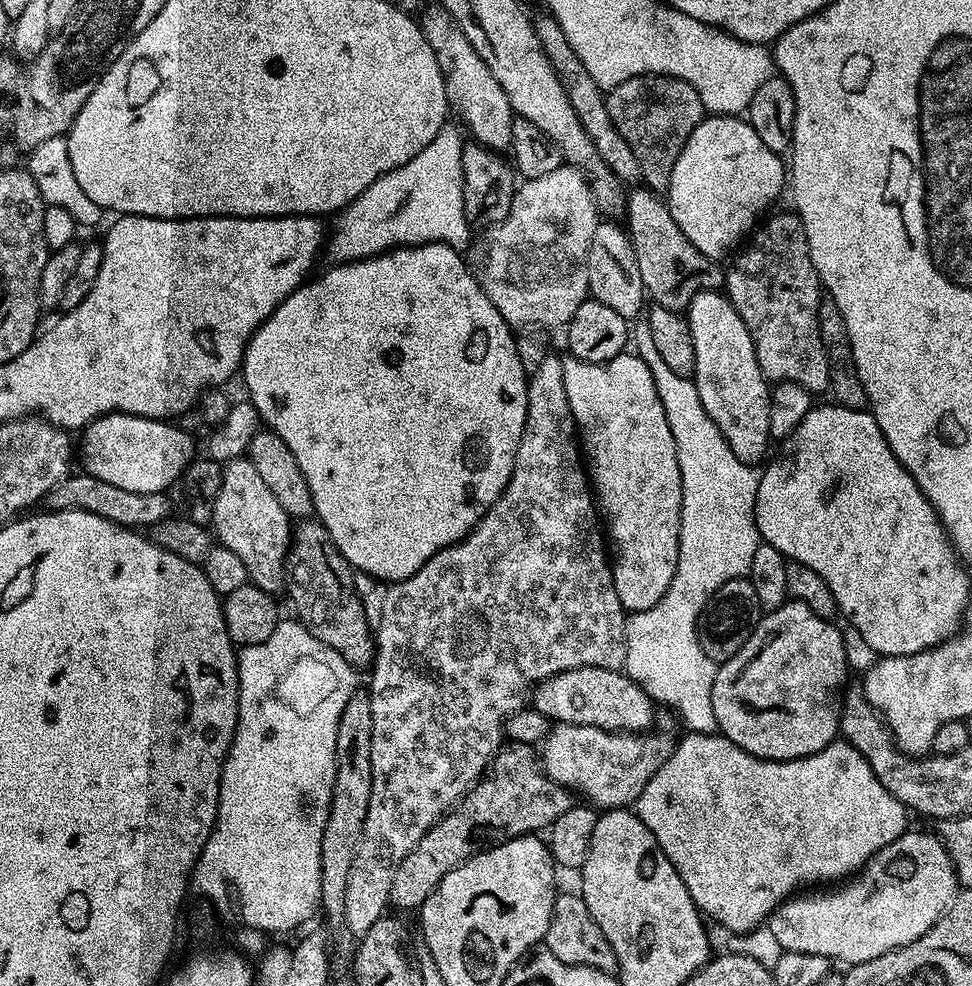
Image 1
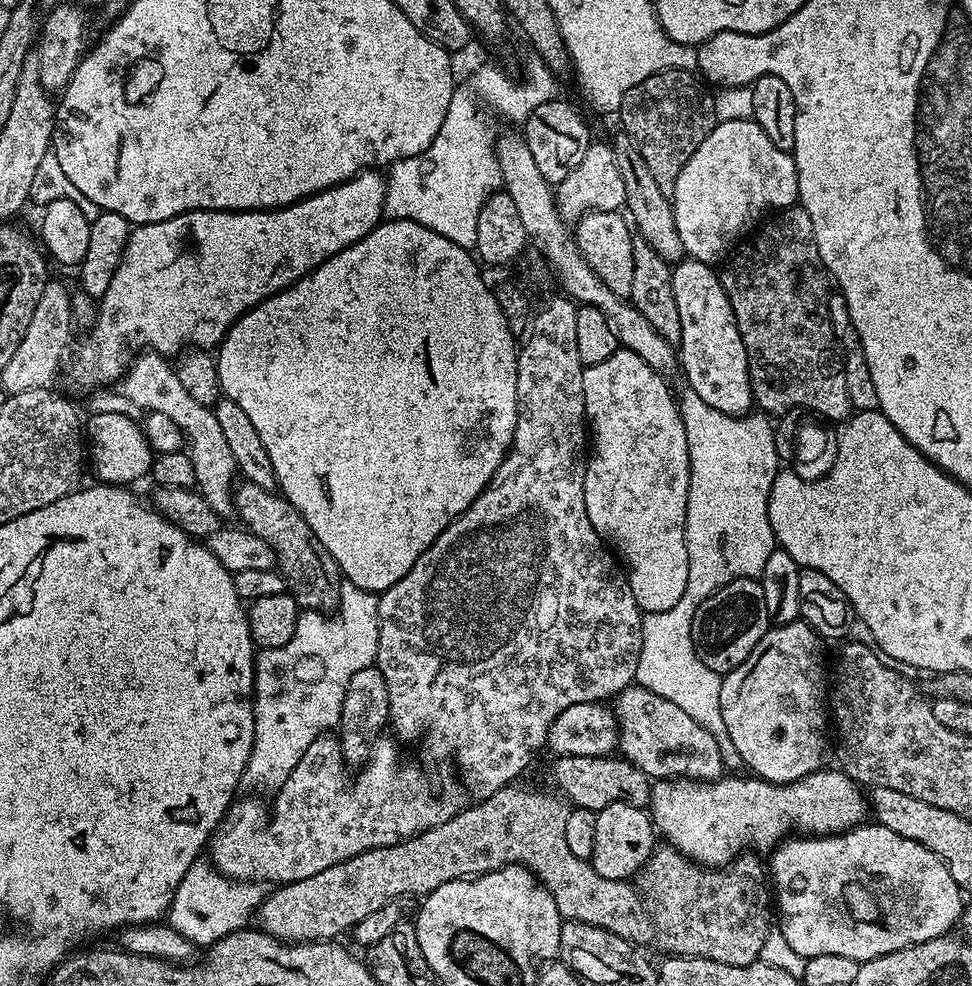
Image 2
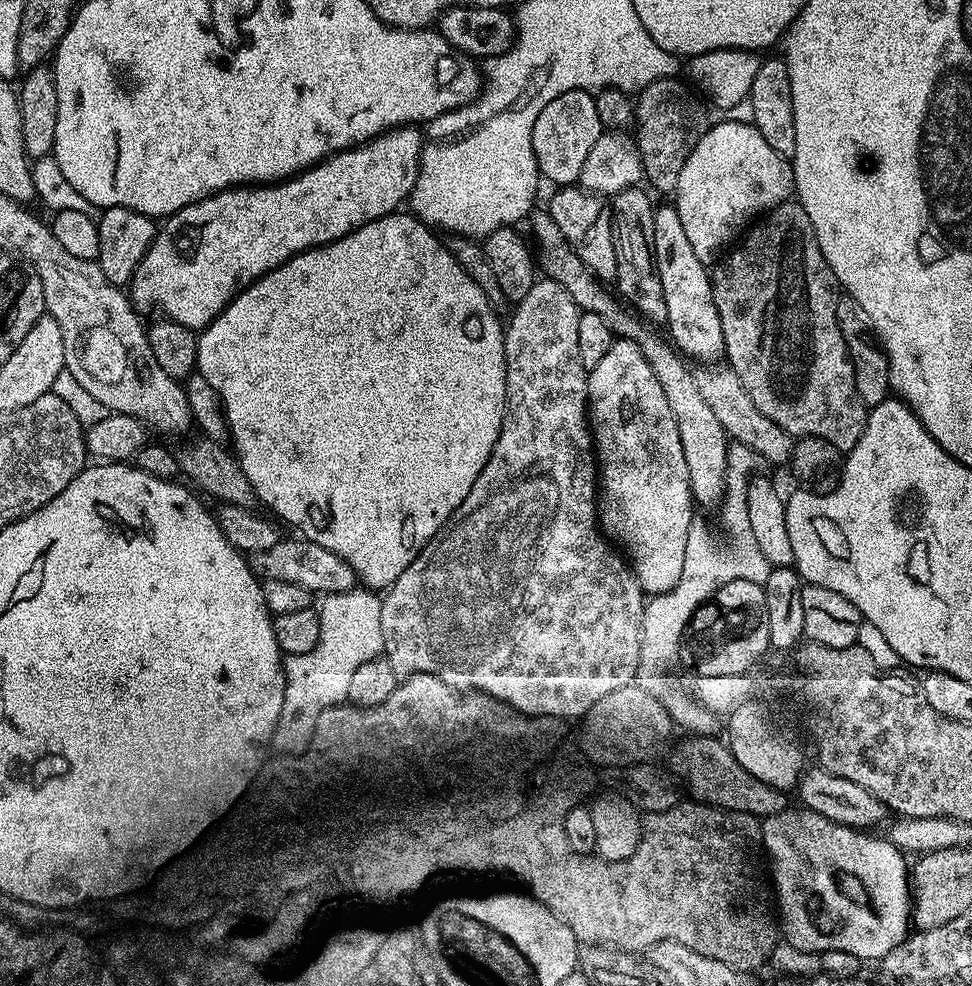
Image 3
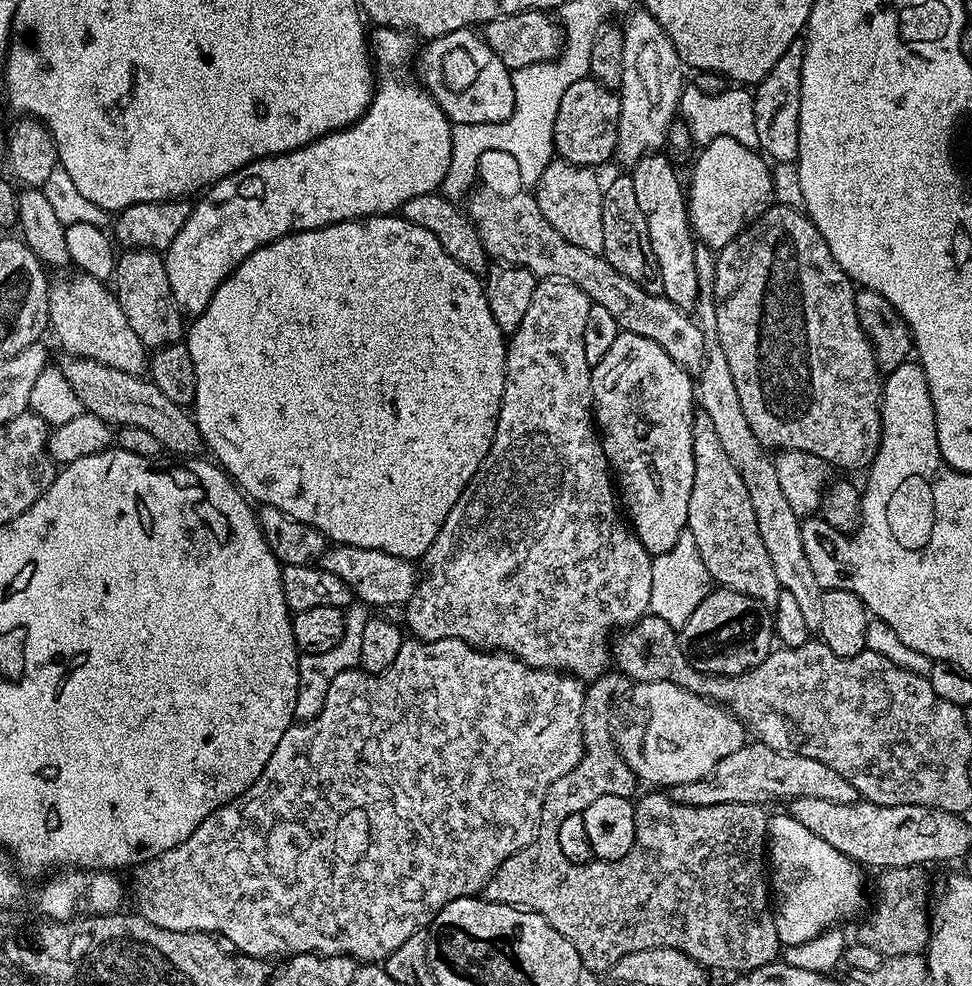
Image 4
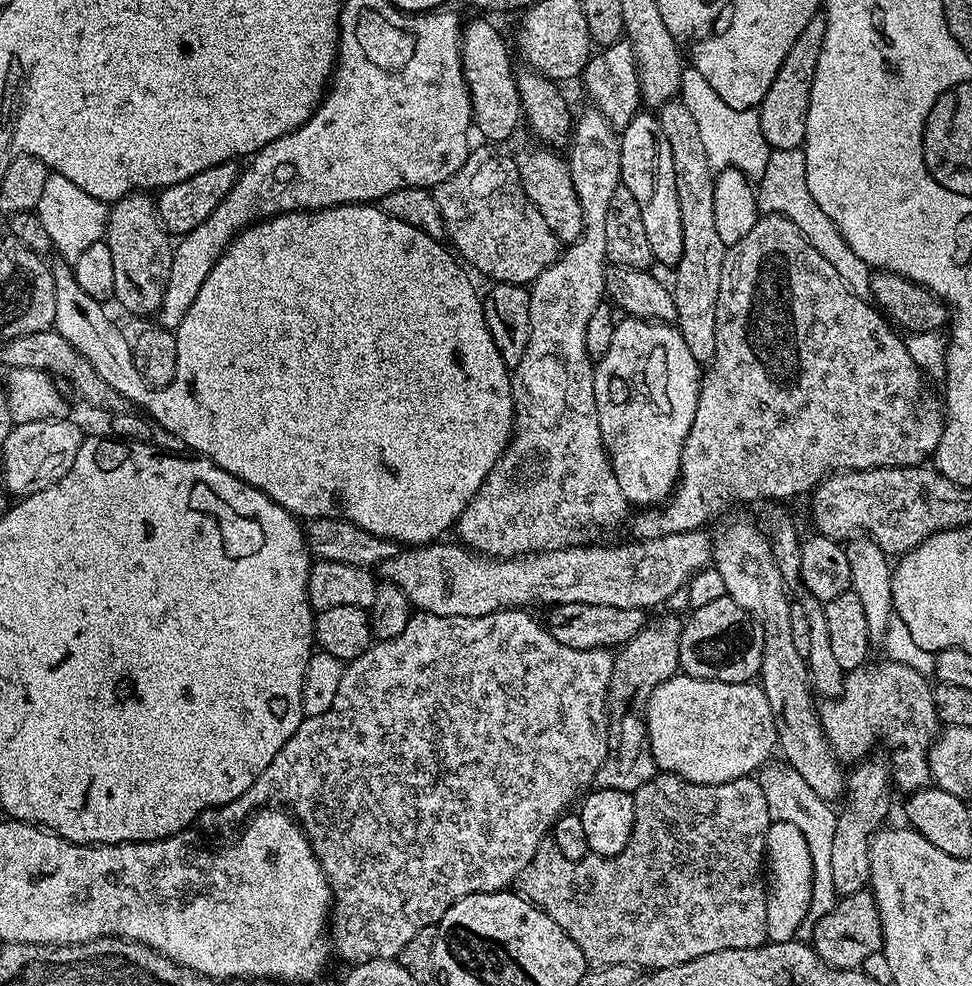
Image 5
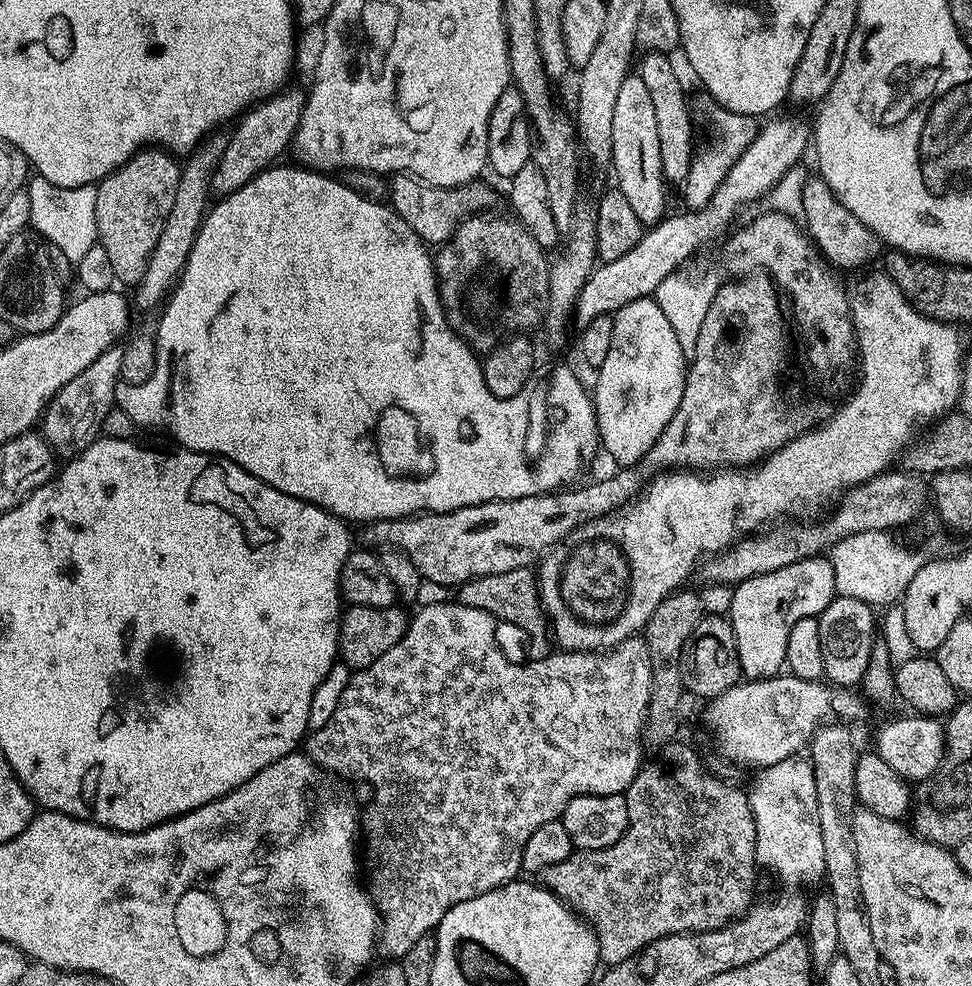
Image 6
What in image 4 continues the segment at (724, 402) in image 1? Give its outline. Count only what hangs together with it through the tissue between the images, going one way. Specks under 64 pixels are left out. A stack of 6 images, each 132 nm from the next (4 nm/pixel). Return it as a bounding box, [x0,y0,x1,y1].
[631,154,700,306]

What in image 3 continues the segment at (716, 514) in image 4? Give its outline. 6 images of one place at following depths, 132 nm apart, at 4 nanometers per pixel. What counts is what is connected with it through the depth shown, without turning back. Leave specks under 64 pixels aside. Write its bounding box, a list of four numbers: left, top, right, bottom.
[530,210,730,505]

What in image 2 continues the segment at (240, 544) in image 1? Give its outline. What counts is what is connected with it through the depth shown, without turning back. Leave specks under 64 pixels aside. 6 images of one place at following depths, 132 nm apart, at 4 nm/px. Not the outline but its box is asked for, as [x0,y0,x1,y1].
[123,350,238,518]

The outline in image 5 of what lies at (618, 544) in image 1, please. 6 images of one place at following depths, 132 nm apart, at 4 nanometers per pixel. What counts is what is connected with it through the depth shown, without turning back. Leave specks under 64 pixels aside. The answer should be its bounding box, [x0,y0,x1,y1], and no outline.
[592,316,701,506]

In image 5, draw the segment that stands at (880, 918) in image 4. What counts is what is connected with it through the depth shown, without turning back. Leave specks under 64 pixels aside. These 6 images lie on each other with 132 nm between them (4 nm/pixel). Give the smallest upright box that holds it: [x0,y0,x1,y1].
[810,890,884,969]

